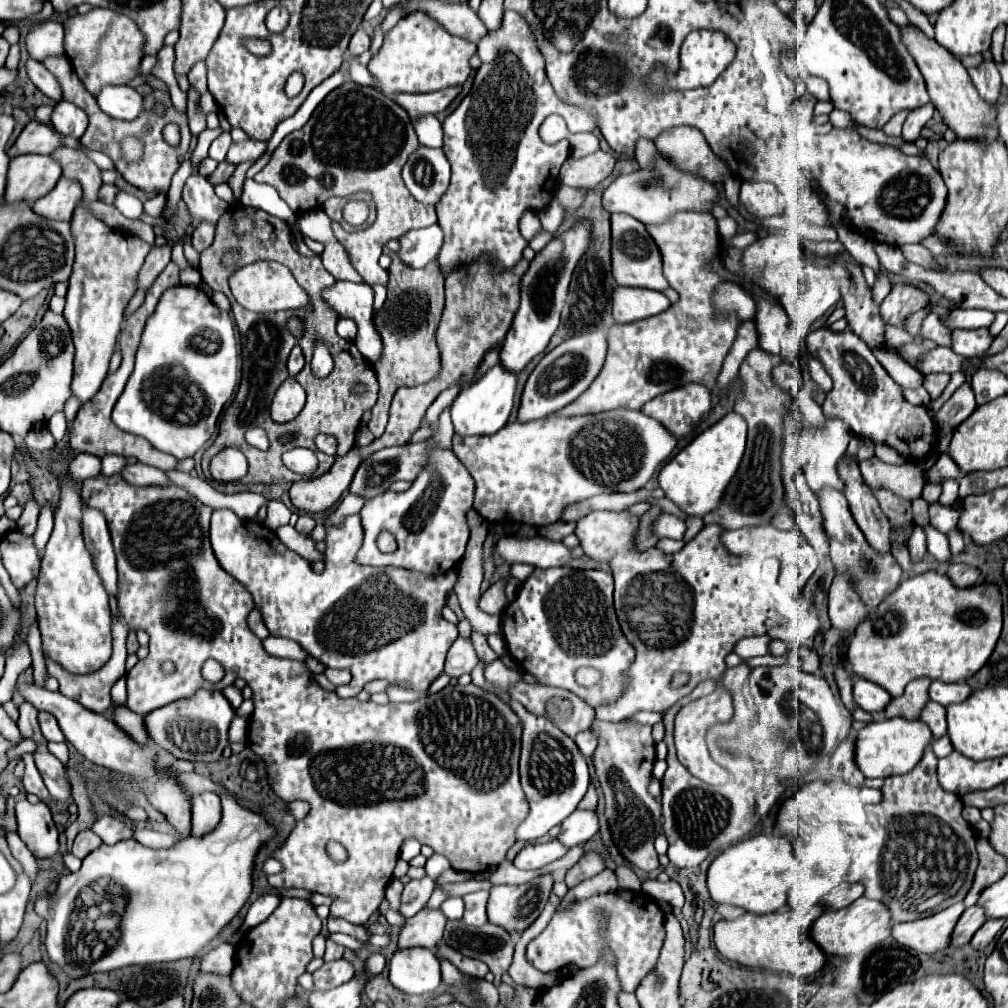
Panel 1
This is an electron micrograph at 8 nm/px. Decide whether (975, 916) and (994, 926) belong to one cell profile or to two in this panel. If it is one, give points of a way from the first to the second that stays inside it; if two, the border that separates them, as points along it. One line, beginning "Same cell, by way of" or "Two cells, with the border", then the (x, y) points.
Two cells, with the border (970, 945), (975, 932), (985, 922), (988, 922), (988, 919)

